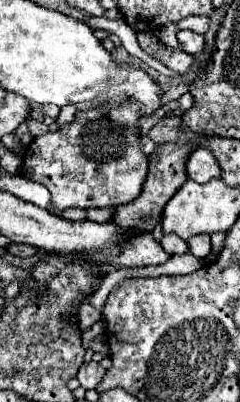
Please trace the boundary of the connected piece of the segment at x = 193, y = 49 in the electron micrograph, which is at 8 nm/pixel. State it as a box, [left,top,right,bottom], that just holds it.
[177,31,205,55]

